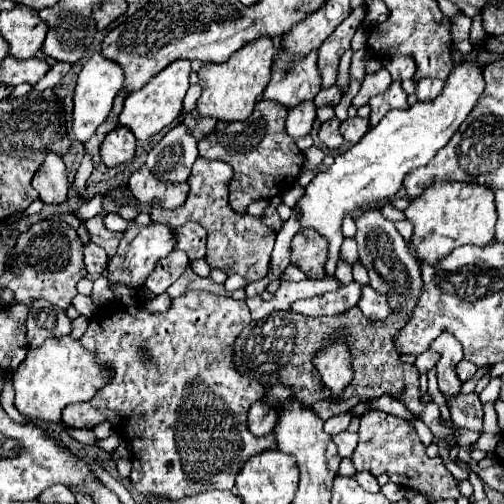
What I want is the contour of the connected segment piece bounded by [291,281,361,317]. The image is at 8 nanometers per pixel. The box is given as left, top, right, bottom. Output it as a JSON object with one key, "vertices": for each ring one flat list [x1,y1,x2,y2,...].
{"vertices":[[353,281,345,287,339,287,333,293,323,293,313,299,295,301,291,305,291,311,299,315,313,315,313,317,315,315,341,315,341,313,347,313,347,309,351,309,353,305,357,305,359,297,361,297,361,285]]}

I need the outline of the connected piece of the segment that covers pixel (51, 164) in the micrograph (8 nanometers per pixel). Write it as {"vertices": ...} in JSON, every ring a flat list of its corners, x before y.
{"vertices":[[49,153,43,167,33,177,33,187,47,205,61,205,67,201,67,171,55,153]]}

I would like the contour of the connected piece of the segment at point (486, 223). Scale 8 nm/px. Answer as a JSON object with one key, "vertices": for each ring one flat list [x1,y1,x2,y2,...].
{"vertices":[[437,181,427,187,419,197,411,201,405,209,407,219,413,223,415,231,409,241,409,247,415,247,413,255,425,259,431,265,441,257,449,255,461,245,487,245,495,235,495,195,485,185,471,185,461,181]]}

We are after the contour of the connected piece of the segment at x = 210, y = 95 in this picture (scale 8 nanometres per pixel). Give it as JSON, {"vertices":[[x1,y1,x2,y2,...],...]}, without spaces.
{"vertices":[[259,37,235,51,225,63,203,63,199,69,199,85,203,87,203,95,197,101,197,109,203,115,221,121,245,121,269,83,273,53,273,41,269,37]]}

